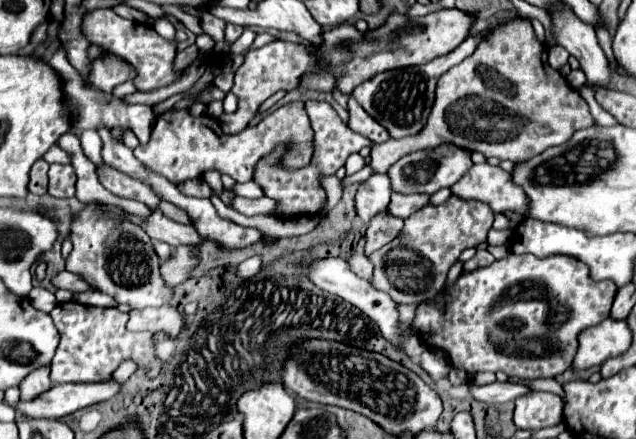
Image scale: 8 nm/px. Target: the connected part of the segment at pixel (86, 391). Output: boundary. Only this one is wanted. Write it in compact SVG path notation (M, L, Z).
M110 377L108 381L98 381L98 383L54 385L48 393L42 393L38 399L34 399L30 403L20 401L16 405L16 411L24 413L28 417L60 419L78 409L96 405L100 401L114 397L120 391L120 387L122 385L114 377Z

